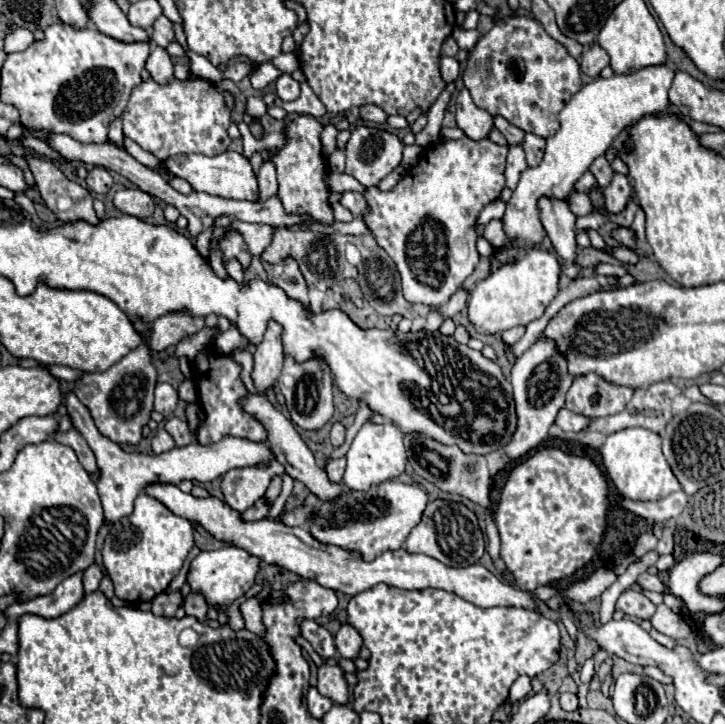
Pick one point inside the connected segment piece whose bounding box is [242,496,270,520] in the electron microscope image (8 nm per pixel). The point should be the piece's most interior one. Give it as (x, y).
(260, 510)

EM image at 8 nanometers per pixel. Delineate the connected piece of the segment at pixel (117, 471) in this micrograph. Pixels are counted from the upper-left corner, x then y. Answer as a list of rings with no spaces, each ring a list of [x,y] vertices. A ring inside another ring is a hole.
[[[68,392],[64,396],[66,400],[66,410],[68,416],[74,424],[74,428],[86,438],[88,446],[92,448],[96,460],[98,460],[98,468],[100,468],[100,480],[96,482],[98,486],[98,494],[104,506],[104,516],[106,522],[116,522],[118,518],[124,518],[128,514],[132,514],[132,504],[134,498],[142,492],[144,486],[152,484],[152,482],[172,482],[178,484],[180,480],[192,480],[192,482],[210,482],[218,476],[222,476],[224,472],[232,470],[232,468],[244,468],[244,466],[256,466],[256,464],[268,464],[274,456],[272,450],[268,448],[268,444],[252,444],[250,440],[236,440],[236,438],[224,438],[216,444],[210,446],[202,446],[198,442],[192,442],[188,446],[182,448],[174,448],[170,452],[158,454],[158,456],[148,456],[148,454],[138,454],[138,452],[124,452],[118,444],[114,444],[112,440],[100,436],[98,428],[94,426],[88,408],[84,408],[84,404],[80,404],[80,400]]]

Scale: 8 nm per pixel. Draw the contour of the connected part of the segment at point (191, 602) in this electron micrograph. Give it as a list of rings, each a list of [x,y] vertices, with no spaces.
[[[188,594],[186,602],[184,602],[184,610],[186,610],[186,616],[192,616],[196,618],[198,622],[208,622],[206,618],[206,612],[208,612],[208,604],[204,604],[204,598],[202,596],[192,596]]]

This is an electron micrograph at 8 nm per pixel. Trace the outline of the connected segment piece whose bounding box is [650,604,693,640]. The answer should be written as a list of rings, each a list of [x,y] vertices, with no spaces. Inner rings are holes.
[[[666,604],[658,606],[658,610],[656,610],[656,614],[652,616],[650,622],[658,632],[662,632],[662,634],[670,636],[674,640],[687,638],[693,632],[685,619],[680,614],[672,612]]]

